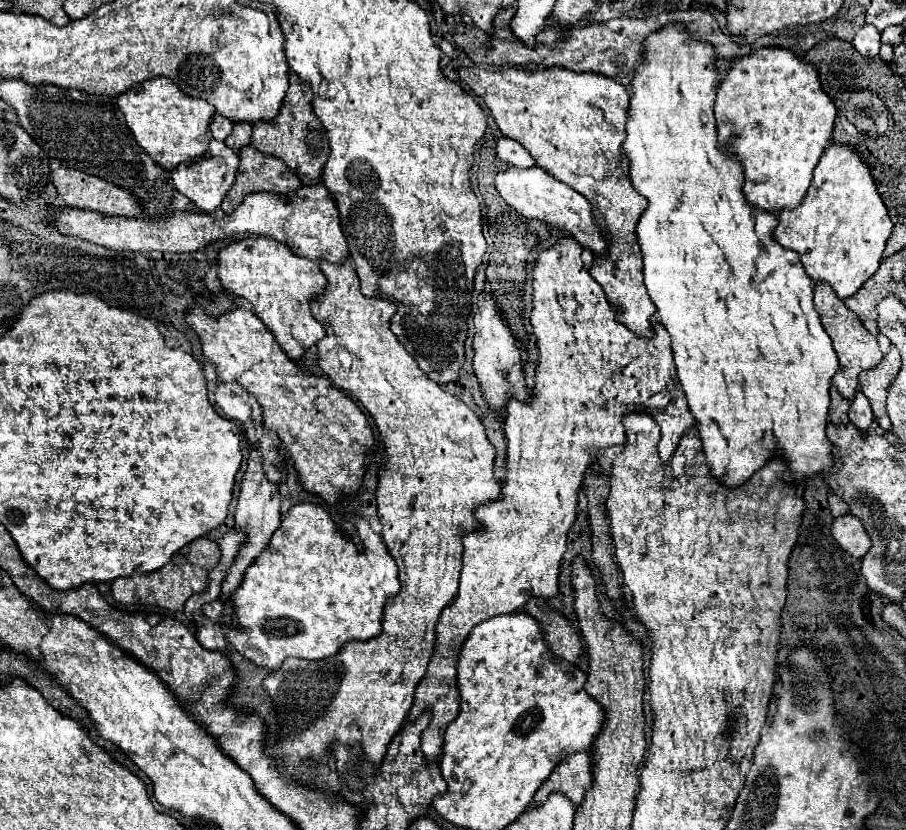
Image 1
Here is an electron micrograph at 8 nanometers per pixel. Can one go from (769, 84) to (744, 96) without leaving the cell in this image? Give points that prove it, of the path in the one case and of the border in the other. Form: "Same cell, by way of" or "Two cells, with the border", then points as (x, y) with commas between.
Same cell, by way of (755, 92)

